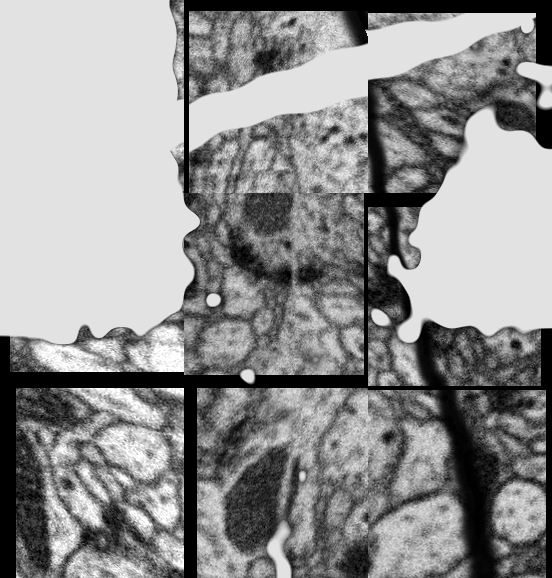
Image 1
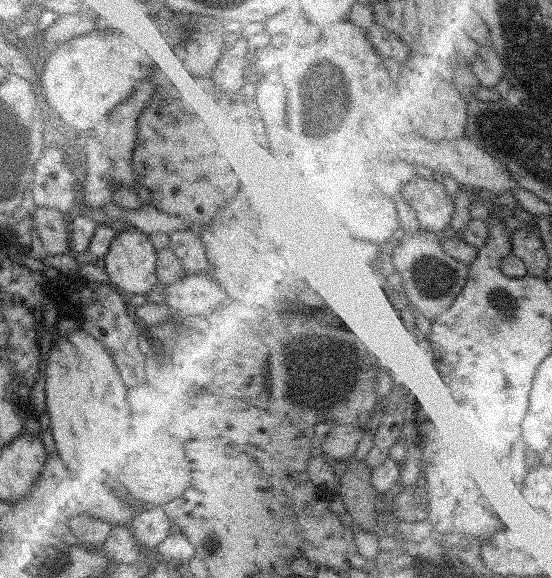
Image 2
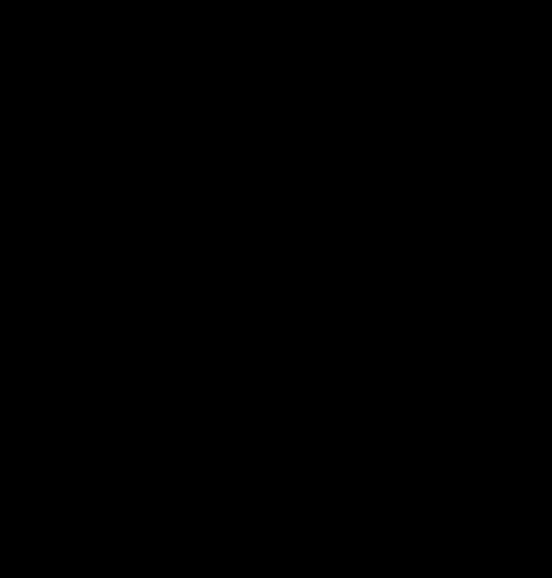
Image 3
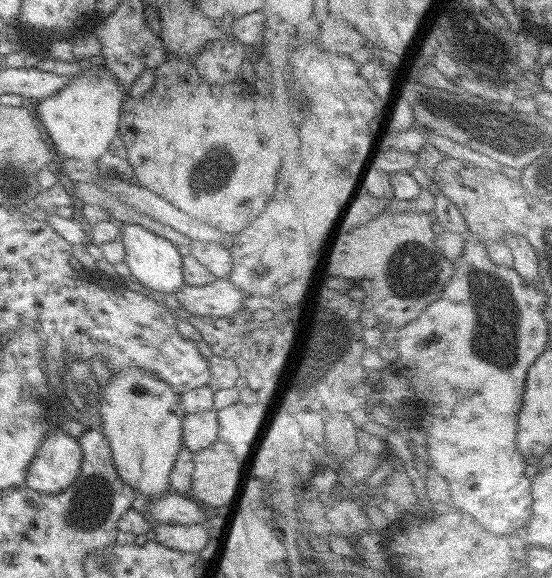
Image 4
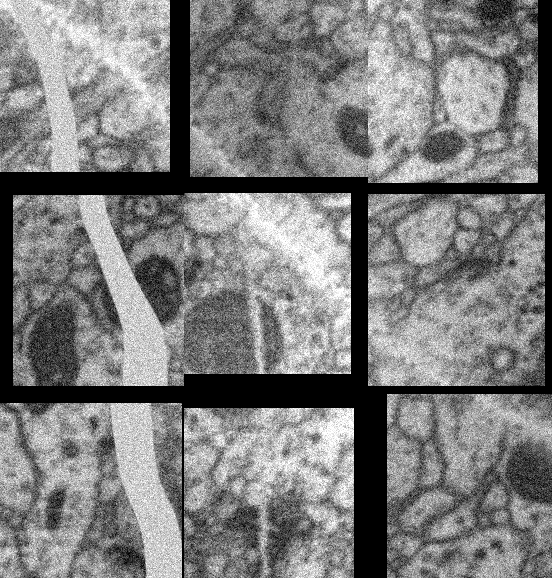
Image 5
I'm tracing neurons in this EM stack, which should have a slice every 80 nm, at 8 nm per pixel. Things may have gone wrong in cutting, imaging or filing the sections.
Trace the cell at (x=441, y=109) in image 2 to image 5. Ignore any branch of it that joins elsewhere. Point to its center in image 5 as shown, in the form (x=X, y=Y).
(x=124, y=118)

